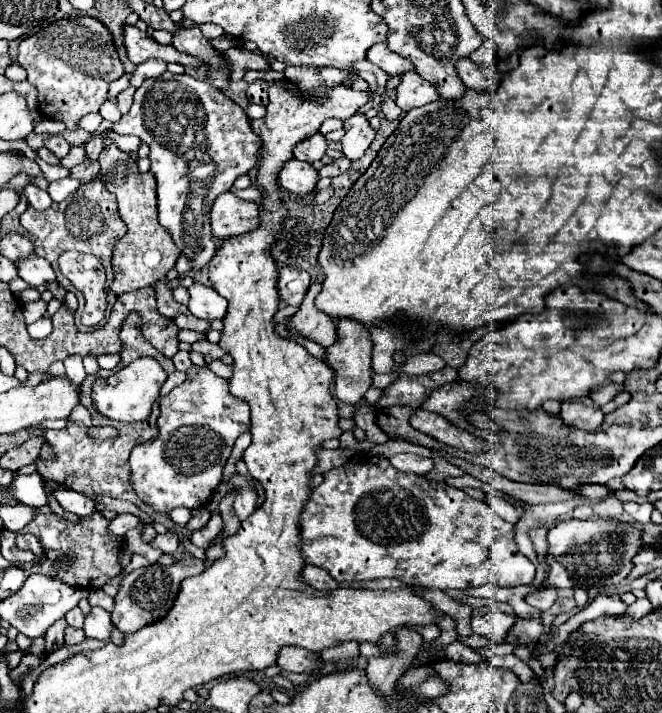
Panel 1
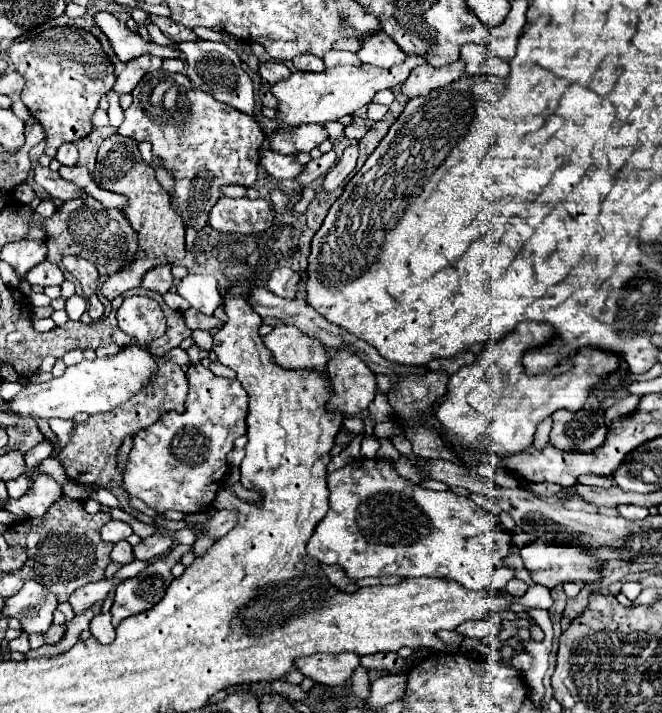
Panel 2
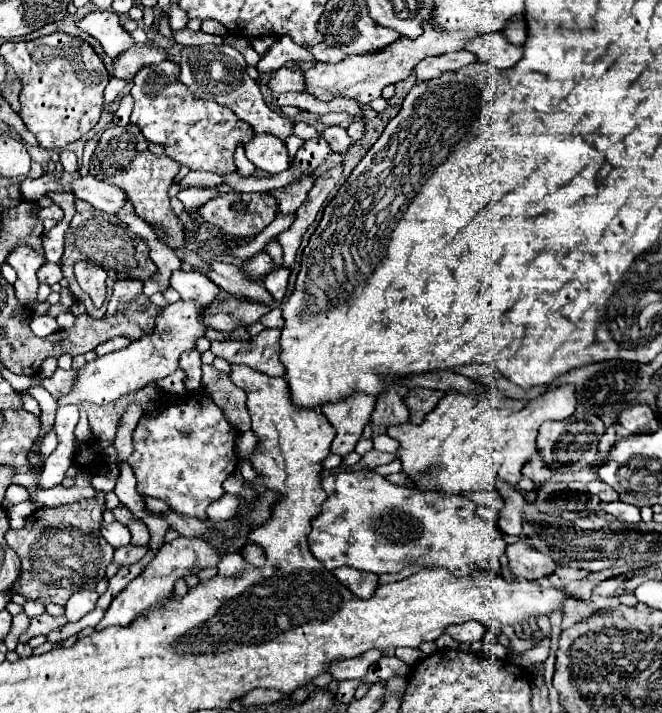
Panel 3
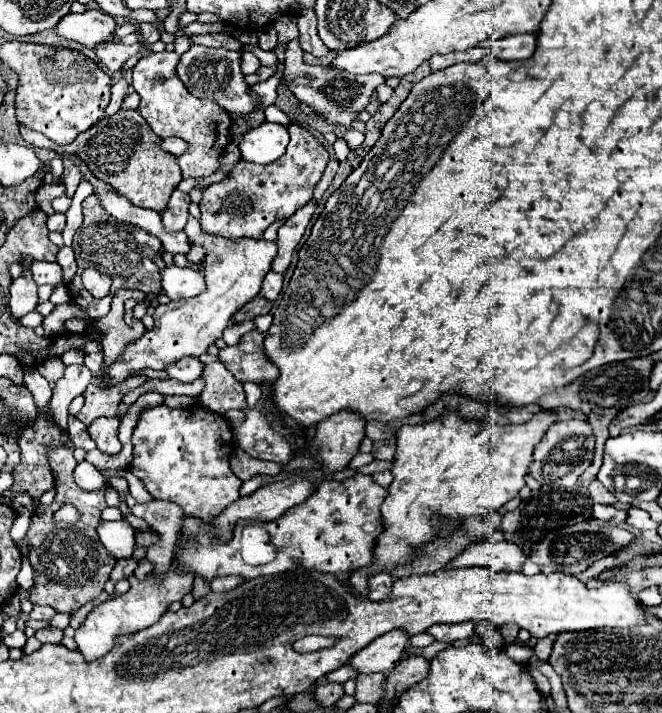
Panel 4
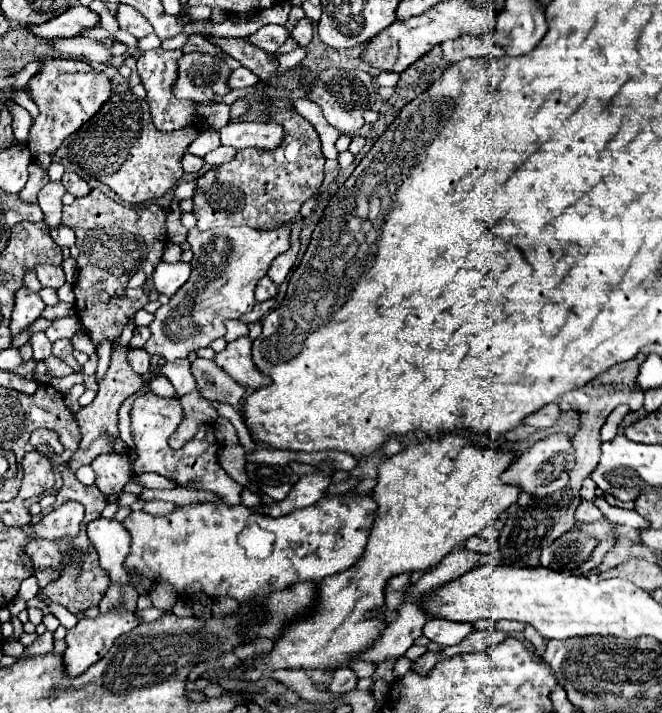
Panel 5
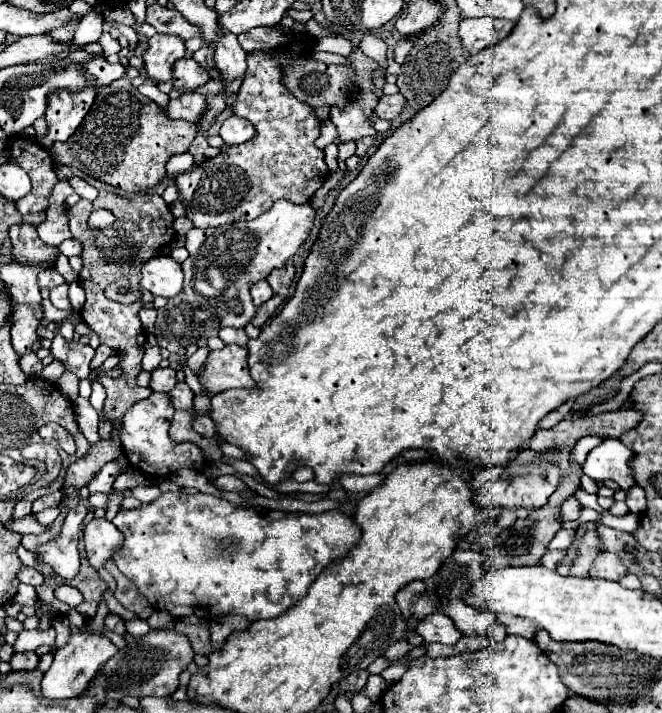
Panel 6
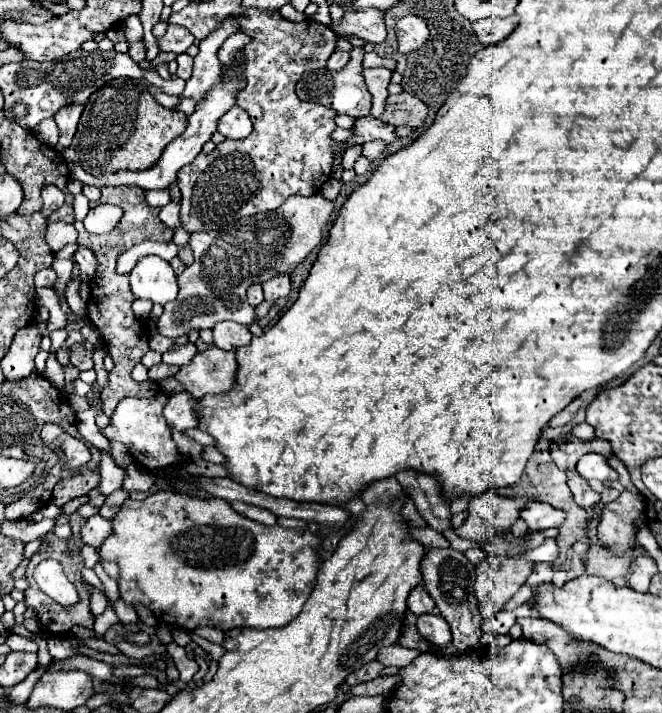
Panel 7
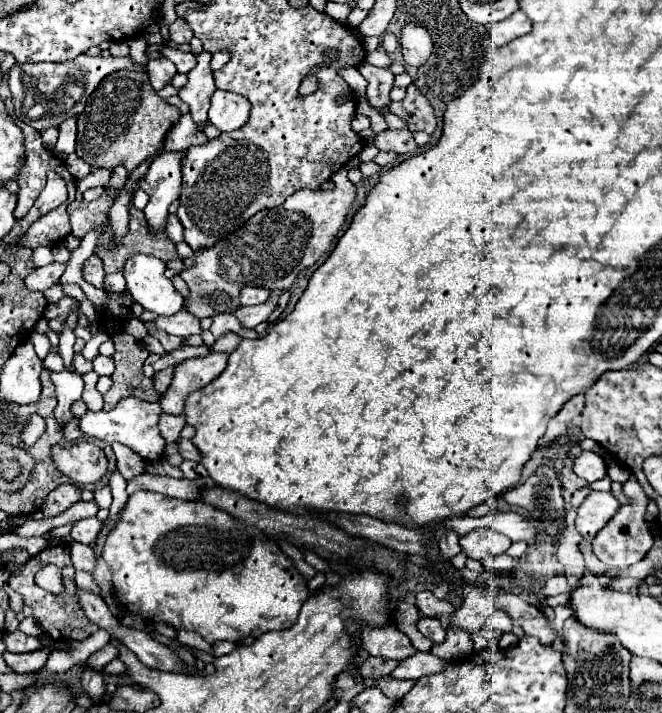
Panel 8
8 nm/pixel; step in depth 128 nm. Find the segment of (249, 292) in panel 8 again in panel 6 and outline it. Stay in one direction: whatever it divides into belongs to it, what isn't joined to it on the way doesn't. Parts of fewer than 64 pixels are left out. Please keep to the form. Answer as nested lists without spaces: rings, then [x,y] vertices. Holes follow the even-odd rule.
[[[260,280],[260,282],[256,282],[256,284],[250,286],[250,294],[252,294],[252,302],[254,302],[254,306],[260,308],[266,300],[270,300],[272,290],[268,288],[268,282],[266,282],[266,280]]]

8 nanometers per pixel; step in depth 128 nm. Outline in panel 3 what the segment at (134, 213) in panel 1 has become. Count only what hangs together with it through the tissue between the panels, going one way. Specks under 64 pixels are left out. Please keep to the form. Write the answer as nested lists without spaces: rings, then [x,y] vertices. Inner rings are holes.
[[[136,124],[110,126],[100,136],[100,142],[92,156],[92,166],[100,180],[104,180],[108,184],[116,184],[128,194],[130,202],[134,204],[136,214],[142,220],[146,220],[148,224],[156,224],[170,234],[168,246],[182,248],[184,246],[184,228],[182,228],[182,222],[174,216],[174,212],[170,208],[170,196],[168,196],[168,188],[174,182],[180,166],[168,156],[154,156],[148,150],[148,144],[150,142],[144,138],[144,134],[140,132],[140,128]],[[122,280],[114,284],[114,292],[108,300],[108,310],[104,314],[104,318],[110,318],[118,312],[122,312],[134,298],[138,298],[142,294],[142,284],[140,280]]]

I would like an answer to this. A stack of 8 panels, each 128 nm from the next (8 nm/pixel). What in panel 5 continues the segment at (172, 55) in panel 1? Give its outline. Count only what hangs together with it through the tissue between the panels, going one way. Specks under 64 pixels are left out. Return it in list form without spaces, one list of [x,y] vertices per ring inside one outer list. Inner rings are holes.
[[[72,6],[68,8],[68,12],[64,12],[62,16],[56,16],[48,22],[40,24],[30,24],[24,26],[28,32],[36,34],[38,38],[72,38],[72,36],[80,36],[86,28],[94,28],[98,26],[100,16],[96,12],[92,12],[86,6]]]

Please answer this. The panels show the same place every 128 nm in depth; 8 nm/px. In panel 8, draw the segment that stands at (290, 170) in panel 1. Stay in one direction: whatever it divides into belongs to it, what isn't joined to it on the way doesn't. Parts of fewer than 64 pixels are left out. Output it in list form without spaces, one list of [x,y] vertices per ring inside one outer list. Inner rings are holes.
[[[214,90],[210,98],[210,110],[208,118],[210,124],[214,124],[222,132],[232,132],[240,128],[250,114],[250,104],[244,96],[226,92],[226,90]]]

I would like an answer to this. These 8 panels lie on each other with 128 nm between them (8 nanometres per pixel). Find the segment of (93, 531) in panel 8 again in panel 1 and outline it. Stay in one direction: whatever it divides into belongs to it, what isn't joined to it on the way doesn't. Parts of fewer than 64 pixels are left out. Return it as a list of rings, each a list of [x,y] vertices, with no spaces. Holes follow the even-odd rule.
[[[118,514],[118,516],[110,522],[108,530],[110,530],[114,536],[124,536],[128,530],[136,528],[138,524],[140,524],[140,518],[138,518],[138,516],[134,516],[134,514]]]

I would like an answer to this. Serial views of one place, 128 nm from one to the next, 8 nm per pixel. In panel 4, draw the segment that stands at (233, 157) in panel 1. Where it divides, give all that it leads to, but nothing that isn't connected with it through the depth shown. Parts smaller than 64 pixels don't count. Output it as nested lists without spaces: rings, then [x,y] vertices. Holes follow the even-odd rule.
[[[160,52],[150,54],[142,58],[134,66],[134,80],[132,86],[140,94],[140,106],[138,112],[148,120],[153,132],[160,138],[179,137],[188,142],[188,150],[178,158],[182,176],[210,176],[218,170],[220,162],[218,156],[226,148],[230,140],[230,114],[224,112],[218,104],[212,104],[210,100],[200,100],[192,96],[186,86],[176,76],[176,64],[180,60],[180,54],[176,52]]]

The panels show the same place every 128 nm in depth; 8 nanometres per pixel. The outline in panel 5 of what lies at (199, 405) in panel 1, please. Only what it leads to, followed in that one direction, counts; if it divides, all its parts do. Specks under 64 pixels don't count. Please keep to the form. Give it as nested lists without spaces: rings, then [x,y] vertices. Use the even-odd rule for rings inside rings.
[[[146,392],[138,396],[132,404],[132,438],[136,448],[136,460],[134,460],[134,474],[144,472],[156,472],[170,480],[174,480],[178,486],[196,486],[202,490],[210,490],[222,498],[226,504],[240,504],[242,498],[242,486],[234,482],[224,468],[218,464],[216,452],[218,444],[214,438],[214,428],[210,424],[200,426],[198,434],[184,444],[180,450],[172,450],[168,446],[168,436],[176,430],[176,426],[182,420],[182,406],[176,398],[160,398],[154,392]]]

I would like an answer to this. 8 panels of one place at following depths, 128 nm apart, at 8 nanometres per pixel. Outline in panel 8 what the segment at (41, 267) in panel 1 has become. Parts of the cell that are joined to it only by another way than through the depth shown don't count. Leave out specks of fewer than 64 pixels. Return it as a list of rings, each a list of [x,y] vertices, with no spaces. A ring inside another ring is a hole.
[[[54,262],[42,268],[34,268],[26,278],[24,284],[28,290],[46,290],[51,286],[58,284],[59,279],[66,270],[66,265],[63,263]]]

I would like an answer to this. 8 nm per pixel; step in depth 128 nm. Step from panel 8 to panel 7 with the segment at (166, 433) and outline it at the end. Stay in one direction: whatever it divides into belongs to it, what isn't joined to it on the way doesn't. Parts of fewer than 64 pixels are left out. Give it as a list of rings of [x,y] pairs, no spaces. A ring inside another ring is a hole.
[[[180,392],[180,394],[172,394],[164,406],[164,418],[168,428],[174,430],[188,430],[188,428],[196,428],[196,414],[194,414],[194,400]]]

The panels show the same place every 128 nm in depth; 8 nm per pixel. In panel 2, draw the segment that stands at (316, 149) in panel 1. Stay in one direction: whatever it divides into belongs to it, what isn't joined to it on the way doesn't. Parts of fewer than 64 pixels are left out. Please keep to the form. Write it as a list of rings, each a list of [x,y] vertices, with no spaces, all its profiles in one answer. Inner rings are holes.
[[[300,124],[292,128],[280,128],[272,132],[264,132],[270,140],[270,146],[282,154],[296,154],[296,152],[310,152],[322,140],[328,138],[324,126],[320,124]]]

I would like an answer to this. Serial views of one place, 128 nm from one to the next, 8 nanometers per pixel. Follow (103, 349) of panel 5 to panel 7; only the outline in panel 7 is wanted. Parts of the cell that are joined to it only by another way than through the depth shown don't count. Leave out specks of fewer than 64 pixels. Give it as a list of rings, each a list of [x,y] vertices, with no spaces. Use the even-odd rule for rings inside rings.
[[[88,408],[86,412],[76,414],[76,428],[78,428],[78,432],[82,434],[84,440],[88,440],[92,446],[96,446],[96,448],[104,450],[108,456],[112,456],[110,442],[100,434],[94,418],[96,418],[96,410],[92,410],[92,408]]]

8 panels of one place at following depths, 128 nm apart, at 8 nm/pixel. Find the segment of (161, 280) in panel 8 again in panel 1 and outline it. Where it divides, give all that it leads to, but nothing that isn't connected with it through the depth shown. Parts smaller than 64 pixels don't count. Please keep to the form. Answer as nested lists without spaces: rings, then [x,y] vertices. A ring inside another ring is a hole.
[[[194,282],[188,288],[190,302],[188,308],[194,316],[204,318],[204,320],[214,320],[214,318],[224,318],[226,312],[226,300],[210,286],[204,286],[202,282]]]

